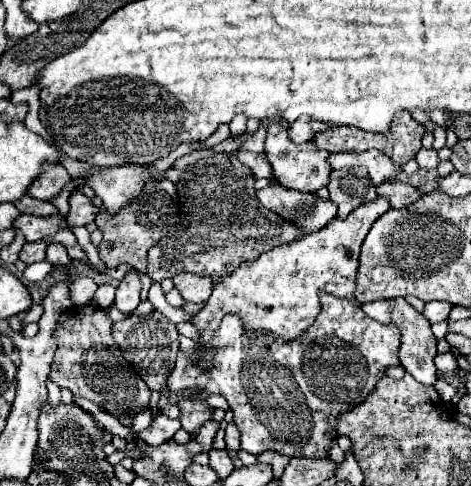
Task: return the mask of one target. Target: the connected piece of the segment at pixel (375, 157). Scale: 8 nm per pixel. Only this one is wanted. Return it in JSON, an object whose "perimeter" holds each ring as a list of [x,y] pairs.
{"perimeter":[[[364,150],[364,152],[338,152],[330,154],[330,164],[332,168],[354,168],[362,166],[368,170],[370,180],[376,184],[396,180],[400,166],[394,164],[384,152],[378,150]]]}

